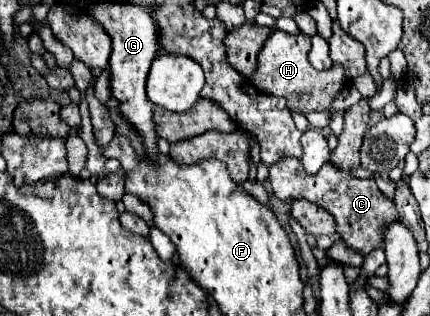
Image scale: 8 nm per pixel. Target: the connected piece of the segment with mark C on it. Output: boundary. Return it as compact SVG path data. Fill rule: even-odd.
M284 158L270 166L270 182L274 196L280 200L308 200L318 206L322 206L326 212L330 212L336 220L336 232L346 242L346 246L362 256L368 256L372 250L382 246L380 238L380 226L396 222L396 206L394 202L386 200L382 192L376 186L374 176L372 178L354 178L348 172L340 172L334 164L324 164L320 172L314 176L304 172L304 166L298 158Z

